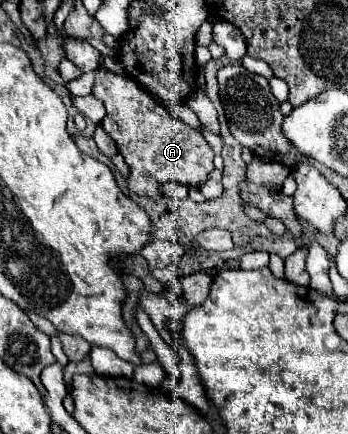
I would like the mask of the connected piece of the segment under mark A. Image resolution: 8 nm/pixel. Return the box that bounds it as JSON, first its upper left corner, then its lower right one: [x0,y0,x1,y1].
[91,72,213,198]

